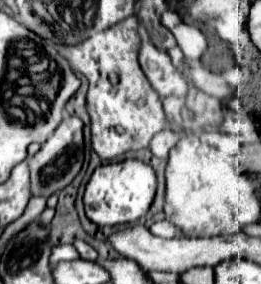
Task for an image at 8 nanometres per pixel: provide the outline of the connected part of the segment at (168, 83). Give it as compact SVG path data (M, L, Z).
M140 25L138 33L142 37L138 61L140 61L140 67L142 67L144 75L148 77L150 85L158 91L160 97L168 97L168 95L184 97L188 93L188 83L180 75L180 71L172 65L168 53L160 51L158 47L152 45L144 25Z

